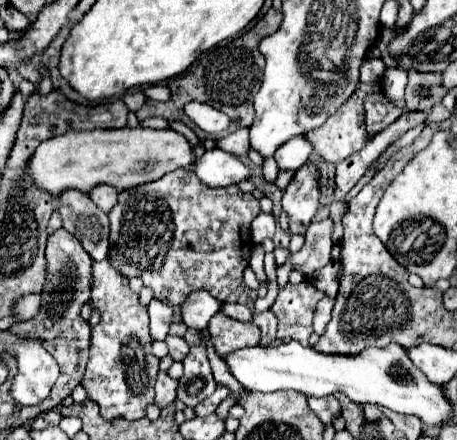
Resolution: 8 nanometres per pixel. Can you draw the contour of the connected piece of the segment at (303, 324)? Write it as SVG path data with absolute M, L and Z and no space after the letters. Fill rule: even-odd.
M308 280L282 288L272 306L278 316L278 338L298 340L308 346L308 338L314 332L312 316L320 298L324 298L324 292L314 288Z

